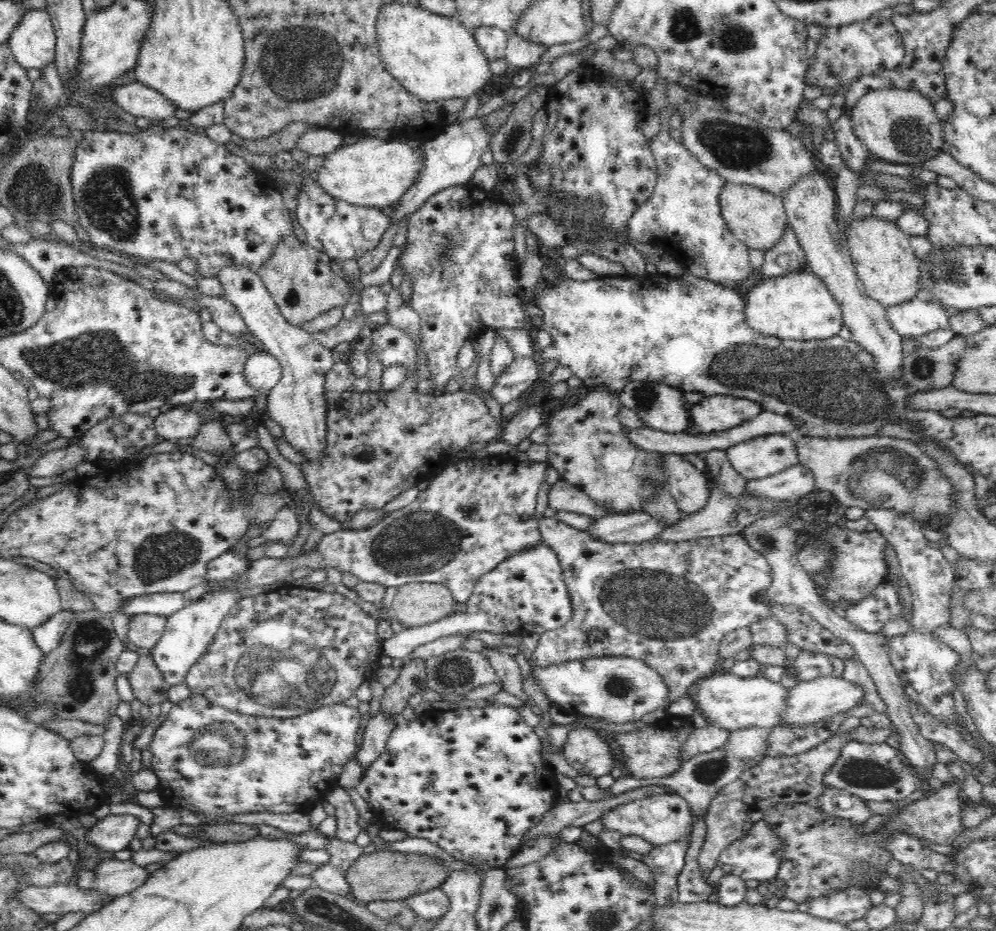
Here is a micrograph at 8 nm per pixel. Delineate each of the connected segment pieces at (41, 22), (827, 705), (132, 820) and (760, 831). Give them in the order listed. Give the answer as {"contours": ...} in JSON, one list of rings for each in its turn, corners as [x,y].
{"contours":[[[[27,7],[7,42],[17,64],[25,69],[40,69],[52,63],[56,53],[56,31],[47,9]]],[[[821,677],[814,681],[799,682],[794,688],[789,689],[786,706],[781,714],[782,726],[816,726],[820,720],[829,716],[841,714],[854,708],[854,706],[866,704],[864,691],[843,677]]],[[[110,814],[87,829],[85,840],[90,845],[95,844],[97,848],[108,852],[128,849],[130,840],[136,834],[140,823],[142,823],[140,819],[132,814],[122,816]]],[[[764,819],[755,822],[746,834],[737,838],[727,846],[717,860],[717,873],[733,874],[739,876],[742,880],[773,879],[777,876],[780,868],[780,860],[784,856],[786,843],[780,839]]]]}

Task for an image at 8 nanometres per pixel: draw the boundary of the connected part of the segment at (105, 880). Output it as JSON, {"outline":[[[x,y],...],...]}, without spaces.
{"outline":[[[104,859],[94,868],[96,889],[112,898],[116,898],[140,888],[148,880],[150,872],[131,860]]]}

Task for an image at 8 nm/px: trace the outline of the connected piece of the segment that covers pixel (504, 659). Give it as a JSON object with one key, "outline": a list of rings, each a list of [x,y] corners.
{"outline":[[[484,646],[481,653],[496,671],[498,680],[502,682],[503,690],[522,699],[526,706],[534,707],[531,698],[522,689],[523,677],[515,658],[504,652],[489,649],[487,646]]]}

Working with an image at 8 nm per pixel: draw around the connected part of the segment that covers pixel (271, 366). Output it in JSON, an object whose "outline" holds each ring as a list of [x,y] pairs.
{"outline":[[[260,352],[249,355],[243,373],[249,386],[267,393],[278,384],[281,377],[281,366],[274,356]]]}

